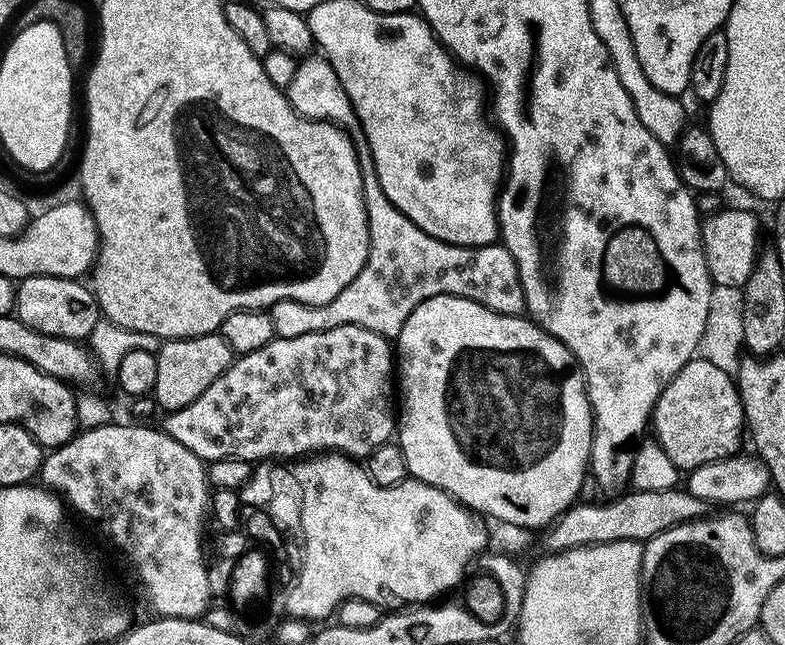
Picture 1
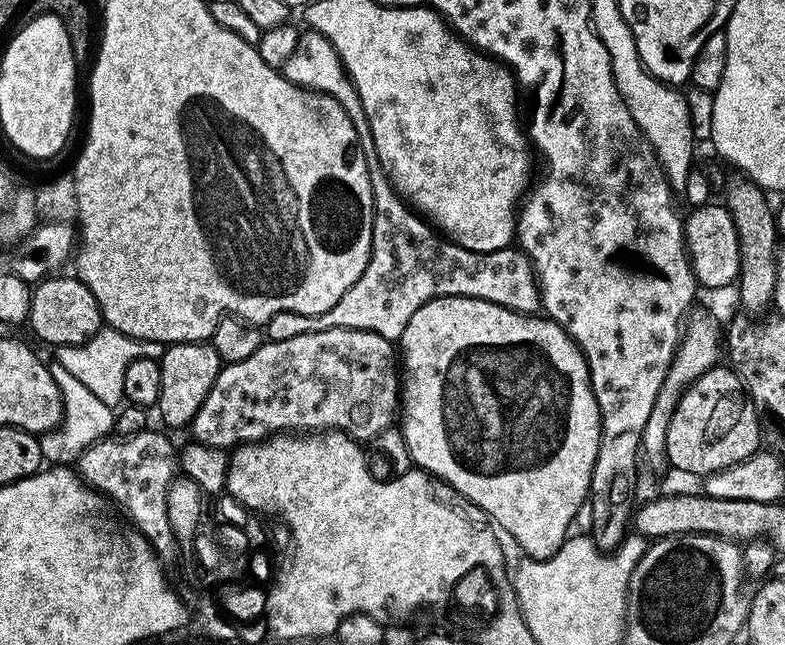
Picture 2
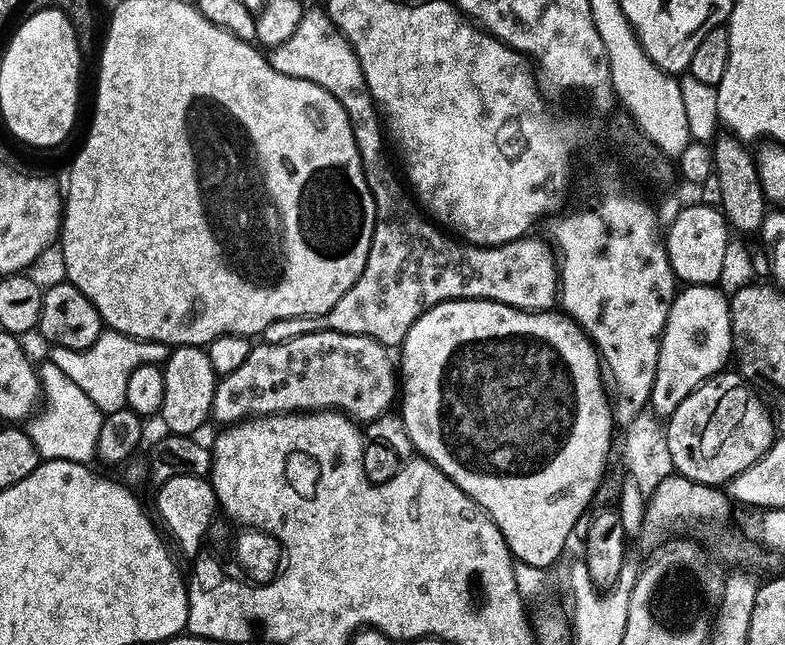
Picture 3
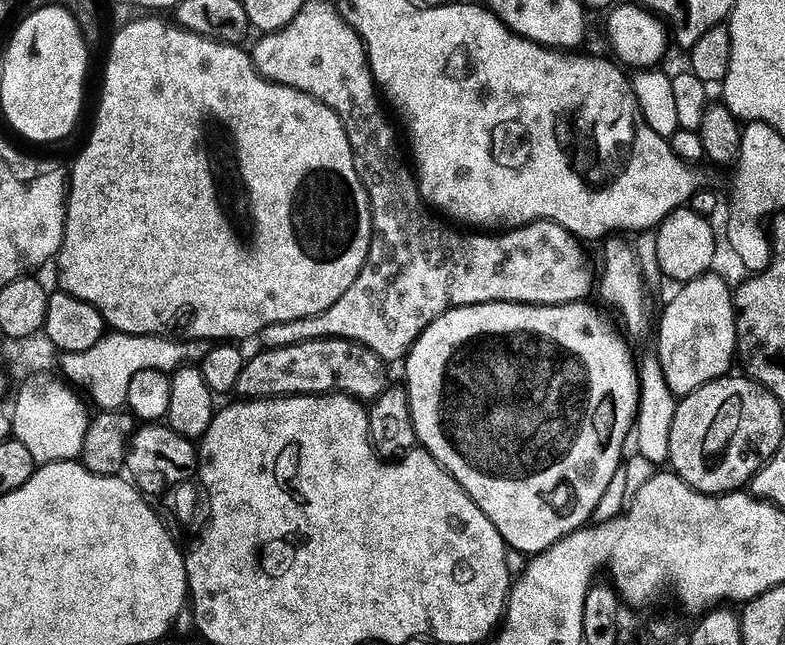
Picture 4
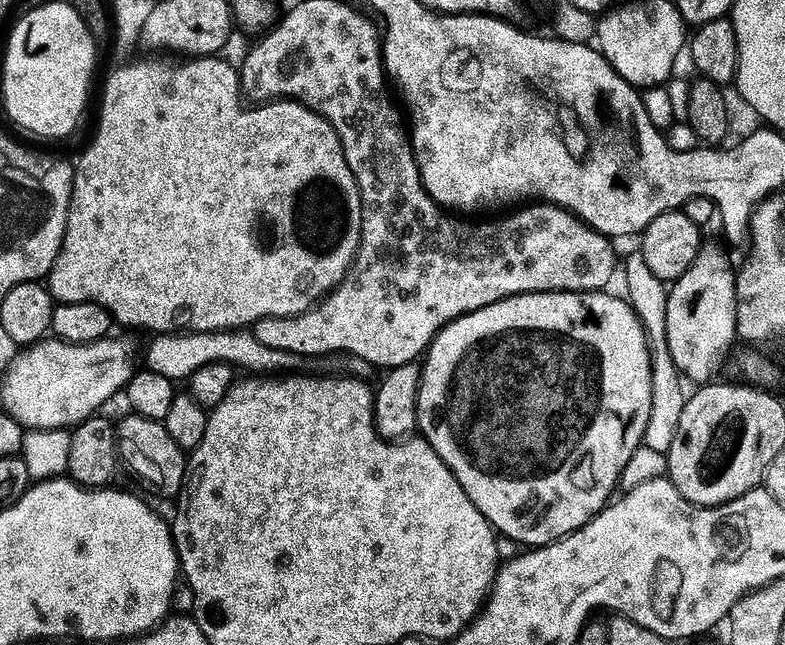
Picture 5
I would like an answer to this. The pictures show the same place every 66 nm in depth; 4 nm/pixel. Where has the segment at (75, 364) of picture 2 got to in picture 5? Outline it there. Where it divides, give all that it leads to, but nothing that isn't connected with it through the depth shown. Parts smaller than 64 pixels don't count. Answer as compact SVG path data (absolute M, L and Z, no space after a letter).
M237 330L235 332L185 332L183 334L160 334L148 348L147 371L163 374L174 382L187 381L196 371L211 363L231 364L236 370L249 368L252 374L276 374L278 370L288 372L296 370L302 364L301 357L272 350L258 342L255 331Z

